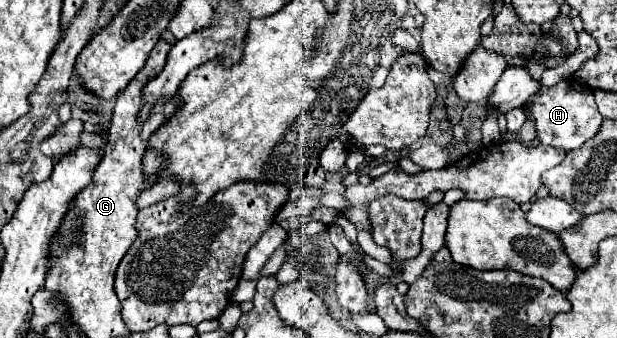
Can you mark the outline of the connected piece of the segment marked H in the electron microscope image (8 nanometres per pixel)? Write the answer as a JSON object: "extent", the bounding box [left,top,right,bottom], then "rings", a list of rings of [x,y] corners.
{"extent":[529,79,601,151],"rings":[[[563,79],[561,83],[557,83],[555,87],[551,89],[545,89],[537,95],[531,97],[535,105],[529,107],[531,115],[535,117],[535,123],[537,123],[537,139],[543,143],[543,145],[553,145],[553,147],[559,147],[559,149],[565,149],[565,151],[571,151],[571,149],[579,149],[585,141],[589,141],[601,127],[601,113],[597,111],[597,105],[595,105],[595,99],[593,99],[593,93],[581,85],[577,85],[577,81],[569,81],[569,79]]]}

